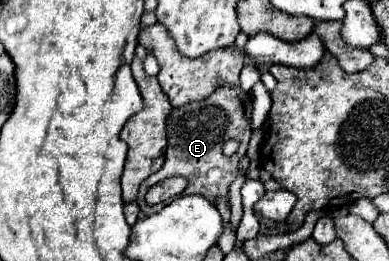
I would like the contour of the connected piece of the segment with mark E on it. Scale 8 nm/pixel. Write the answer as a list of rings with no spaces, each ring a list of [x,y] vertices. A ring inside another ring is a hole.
[[[218,88],[210,100],[186,104],[182,108],[172,108],[168,116],[168,148],[166,148],[166,162],[164,166],[148,176],[138,190],[138,206],[140,210],[150,216],[154,212],[161,210],[161,204],[148,206],[144,202],[146,190],[170,176],[184,176],[188,180],[188,186],[183,195],[199,194],[208,198],[210,202],[216,196],[228,196],[228,188],[238,176],[238,164],[242,160],[242,154],[246,154],[246,146],[250,140],[250,120],[252,120],[252,98],[248,94],[242,94],[240,88]],[[230,138],[240,140],[240,148],[236,156],[224,156],[222,154],[222,144]]]

